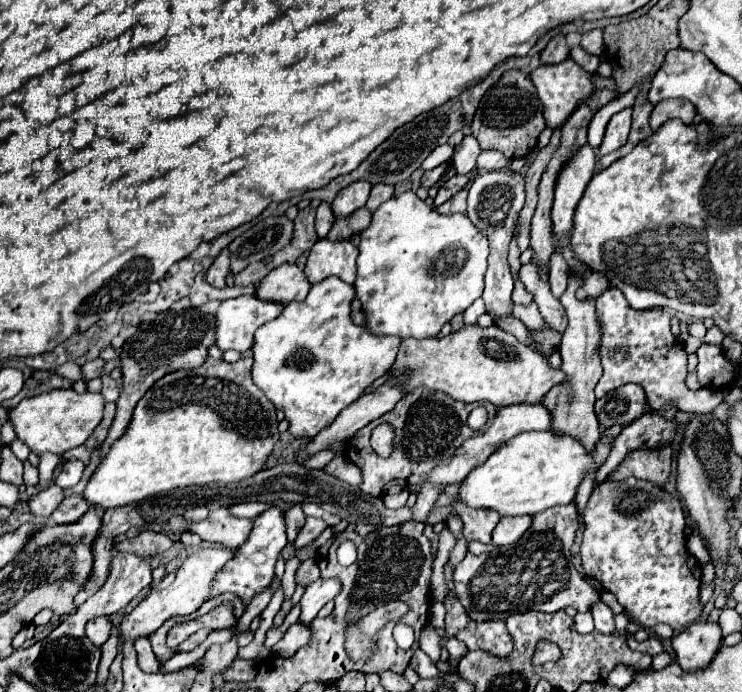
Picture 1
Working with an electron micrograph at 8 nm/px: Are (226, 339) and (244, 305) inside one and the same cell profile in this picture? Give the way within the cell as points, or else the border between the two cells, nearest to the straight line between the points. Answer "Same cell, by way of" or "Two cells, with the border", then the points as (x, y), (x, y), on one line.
Same cell, by way of (233, 322)

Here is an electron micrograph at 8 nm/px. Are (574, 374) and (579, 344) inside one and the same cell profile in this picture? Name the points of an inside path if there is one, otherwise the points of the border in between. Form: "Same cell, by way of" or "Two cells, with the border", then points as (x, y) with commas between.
Same cell, by way of (580, 361)

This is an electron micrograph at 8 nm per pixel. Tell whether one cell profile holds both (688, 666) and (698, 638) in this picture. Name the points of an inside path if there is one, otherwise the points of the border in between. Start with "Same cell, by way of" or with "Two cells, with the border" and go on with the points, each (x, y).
Same cell, by way of (699, 651)

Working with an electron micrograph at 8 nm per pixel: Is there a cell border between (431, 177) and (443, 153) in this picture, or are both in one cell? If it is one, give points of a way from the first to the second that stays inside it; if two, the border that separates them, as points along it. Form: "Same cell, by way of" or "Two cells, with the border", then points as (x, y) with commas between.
Two cells, with the border (425, 171), (432, 170), (433, 168), (436, 168), (437, 166), (444, 164), (445, 162), (451, 162)

